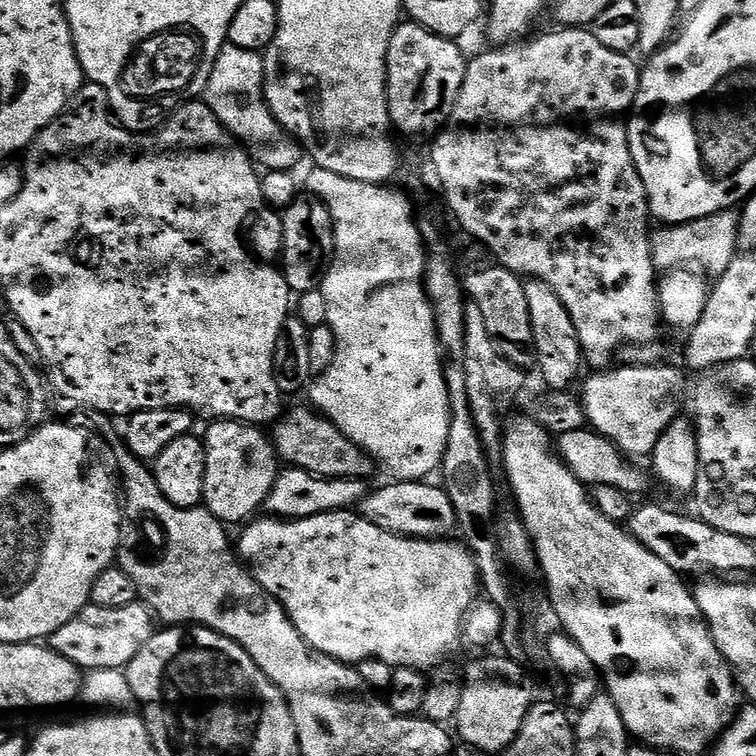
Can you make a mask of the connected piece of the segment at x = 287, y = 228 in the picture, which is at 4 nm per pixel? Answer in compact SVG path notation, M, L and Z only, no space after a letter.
M298 198L290 207L283 209L284 221L284 264L282 271L293 293L315 292L323 285L336 257L336 231L332 225L332 215L321 200Z

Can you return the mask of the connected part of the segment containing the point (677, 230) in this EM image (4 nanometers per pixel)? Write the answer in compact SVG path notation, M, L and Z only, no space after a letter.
M732 210L721 212L719 216L708 216L705 220L653 227L648 237L652 261L657 270L689 268L712 278L718 277L730 266L734 256L731 248L737 247L739 231L740 218Z

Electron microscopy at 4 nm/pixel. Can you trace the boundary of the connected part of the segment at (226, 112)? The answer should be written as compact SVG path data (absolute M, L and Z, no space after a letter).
M225 44L216 60L211 61L212 73L208 76L208 100L206 106L224 123L225 129L250 153L257 165L273 172L295 169L300 160L301 145L285 132L274 118L264 96L264 56L258 52L242 50L233 44Z

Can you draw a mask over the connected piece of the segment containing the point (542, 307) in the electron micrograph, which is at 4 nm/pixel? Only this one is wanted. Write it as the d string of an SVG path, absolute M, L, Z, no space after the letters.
M528 278L524 280L524 289L526 302L530 306L530 322L534 326L532 345L536 348L538 369L540 368L545 382L549 384L549 389L571 389L571 384L580 372L580 363L586 360L580 346L578 330L574 328L574 318L570 318L566 306L562 306L562 298L558 298L558 294L554 294L554 290L546 282Z

